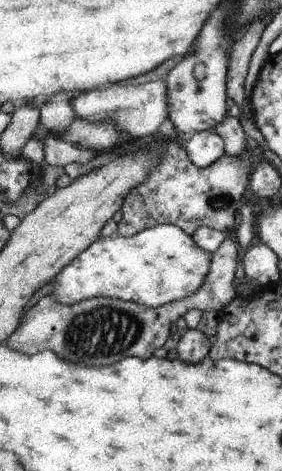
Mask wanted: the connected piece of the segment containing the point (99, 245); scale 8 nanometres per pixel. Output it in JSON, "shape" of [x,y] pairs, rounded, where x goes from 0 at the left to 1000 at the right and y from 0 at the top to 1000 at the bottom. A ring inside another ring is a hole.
{"shape":[[[617,476],[557,478],[461,503],[355,501],[170,601],[199,597],[199,609],[167,628],[241,648],[319,633],[426,633],[557,654],[706,620],[748,577],[752,544]]]}

